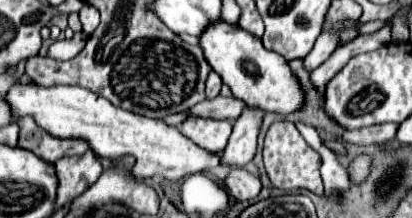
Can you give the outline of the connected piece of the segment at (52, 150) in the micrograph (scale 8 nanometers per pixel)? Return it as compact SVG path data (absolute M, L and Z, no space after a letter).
M23 117L17 121L21 127L19 135L19 147L33 151L37 157L43 161L55 163L61 157L71 157L71 155L83 155L87 151L87 141L85 139L59 139L45 129L41 129L33 117Z

